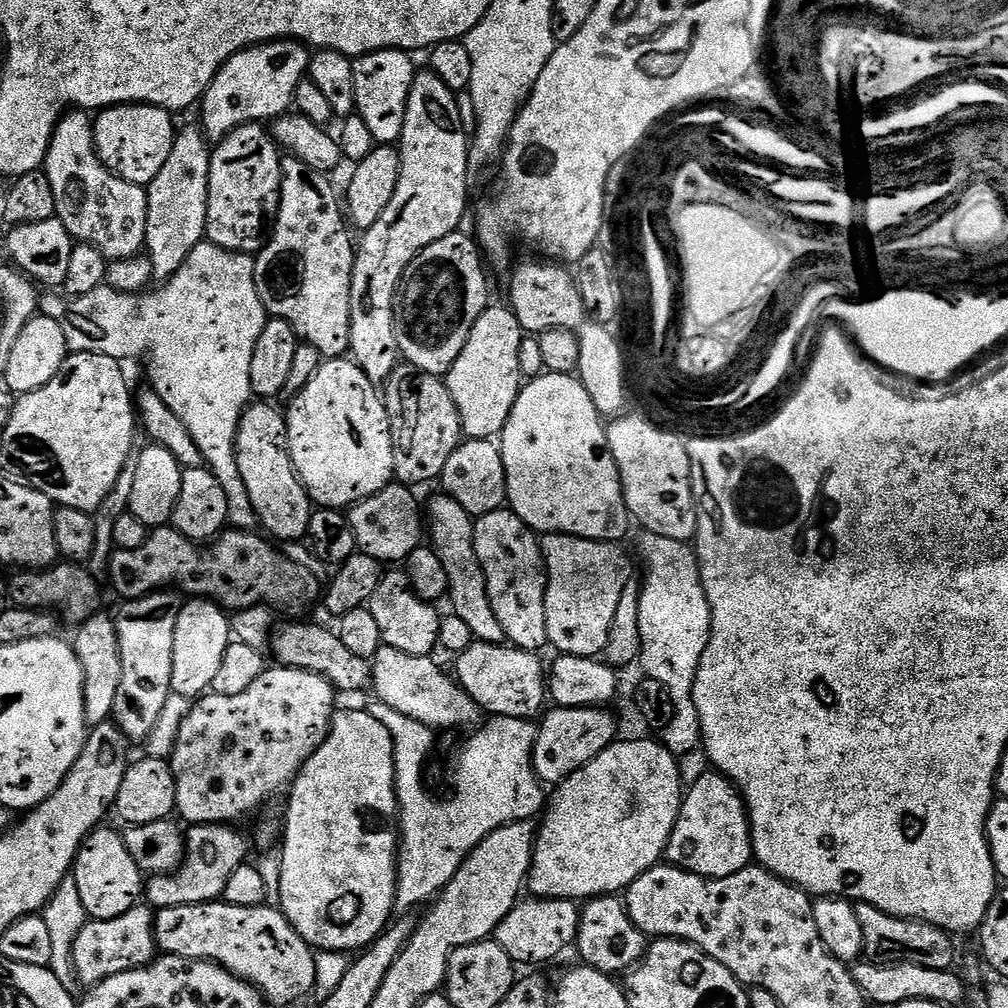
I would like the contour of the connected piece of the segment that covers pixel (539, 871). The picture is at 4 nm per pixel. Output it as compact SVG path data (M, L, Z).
M617 739L598 758L594 758L584 768L579 768L574 774L570 774L560 784L555 785L553 794L547 801L542 813L542 821L536 834L536 847L532 849L532 869L528 872L526 888L533 897L546 900L575 900L587 902L598 896L610 896L623 893L639 878L646 874L651 868L656 867L665 859L667 842L670 840L671 831L678 820L680 803L682 799L682 785L680 782L680 766L677 757L672 755L671 750L665 748L663 743L652 740L623 740Z

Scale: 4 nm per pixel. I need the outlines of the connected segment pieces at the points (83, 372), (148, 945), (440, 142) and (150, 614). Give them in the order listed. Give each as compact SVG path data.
M72 352L65 360L62 370L33 392L25 392L17 399L10 414L10 422L2 430L4 448L20 464L29 464L36 471L34 486L46 494L53 505L95 513L103 499L114 489L118 476L126 462L134 455L132 443L138 436L138 417L133 389L128 389L121 361L106 354Z
M137 906L126 910L126 914L122 914L118 918L89 919L88 923L82 926L82 934L78 934L78 938L74 938L72 968L81 985L91 986L114 974L144 968L157 959L157 956L153 909L148 906Z
M431 70L417 71L406 110L406 122L402 126L402 134L398 141L400 154L400 177L394 190L394 198L390 198L390 206L382 210L382 218L374 222L359 237L356 248L356 261L352 271L352 347L351 359L359 364L373 384L380 386L391 378L401 363L400 347L396 337L394 310L396 309L396 291L404 271L414 262L414 258L426 246L446 238L461 227L464 211L468 208L468 149L470 147L469 129L464 129L464 116L460 113L457 93L442 82L442 78Z
M161 590L153 592L151 596L127 601L123 606L125 608L121 610L120 616L115 617L118 650L122 662L122 682L118 682L118 694L114 698L111 719L117 728L123 730L129 741L144 742L154 729L155 723L158 722L168 696L173 693L174 626L178 626L178 614L182 607L182 600L175 591Z

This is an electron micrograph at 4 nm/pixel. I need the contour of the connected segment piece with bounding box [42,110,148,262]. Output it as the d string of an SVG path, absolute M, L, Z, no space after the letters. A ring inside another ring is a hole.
M72 110L56 123L56 130L48 147L42 171L50 178L50 186L54 190L56 203L55 219L66 226L73 241L89 244L104 255L105 260L129 260L131 256L139 256L145 251L147 238L147 196L141 185L126 182L100 160L96 152L96 143L92 133L93 117L84 110Z

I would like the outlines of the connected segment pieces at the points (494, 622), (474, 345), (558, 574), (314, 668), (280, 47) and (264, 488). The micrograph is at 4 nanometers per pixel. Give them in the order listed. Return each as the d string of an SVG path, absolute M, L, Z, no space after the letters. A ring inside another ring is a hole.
M438 492L429 504L426 504L426 522L430 546L441 559L448 580L447 597L452 604L453 615L462 618L471 630L472 636L481 643L500 644L505 641L504 631L497 615L494 614L493 604L489 602L489 592L486 590L485 575L482 574L478 562L477 551L474 550L473 530L474 518L469 512L455 502L452 496Z
M489 306L474 322L462 354L449 370L446 383L460 415L460 427L469 440L492 440L503 432L522 387L520 347L526 333L511 307Z
M560 532L545 535L542 540L542 555L546 583L544 601L546 602L546 630L548 644L556 647L557 653L565 656L599 657L606 646L606 638L610 638L610 626L614 622L614 614L618 611L618 601L622 598L622 590L630 582L628 576L628 556L620 549L619 543L610 540L587 540L577 536L564 536Z
M284 624L273 627L270 635L270 651L281 668L297 668L324 676L337 693L360 692L371 689L372 662L358 658L348 647L342 646L342 638L335 631L319 628L316 624Z
M271 40L254 44L251 48L234 54L204 91L199 101L199 123L209 141L219 142L227 138L243 124L272 122L285 115L293 107L295 91L308 76L310 52L299 40Z
M252 402L242 414L236 431L238 474L246 482L246 494L250 494L259 527L277 541L300 542L307 537L314 505L290 458L285 413L272 404L275 403Z

